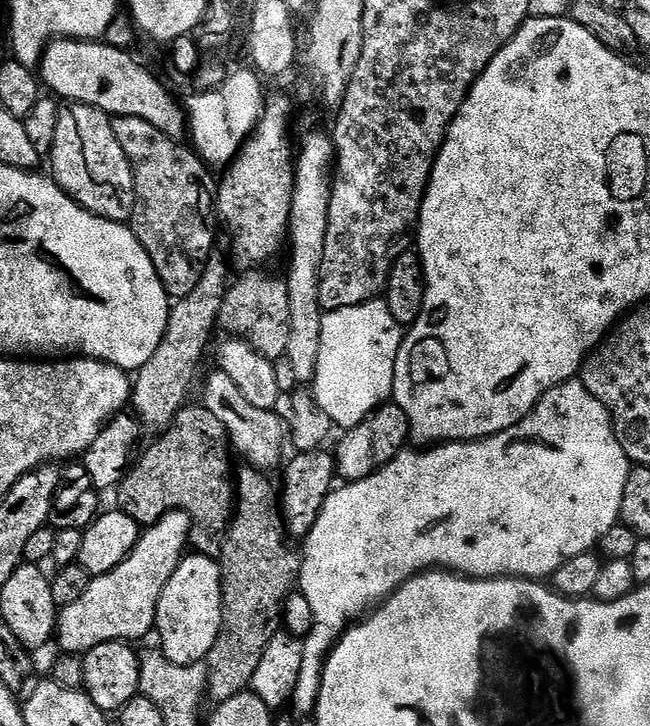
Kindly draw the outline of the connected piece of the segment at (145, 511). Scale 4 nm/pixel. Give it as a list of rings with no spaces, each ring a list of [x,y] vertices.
[[[185,406],[182,411],[176,415],[174,422],[159,436],[151,441],[152,445],[145,450],[144,454],[129,467],[125,477],[118,485],[118,491],[115,493],[119,511],[125,512],[130,518],[134,518],[134,522],[141,526],[157,524],[167,512],[184,512],[191,519],[193,525],[209,528],[212,532],[223,533],[227,529],[234,515],[234,467],[232,468],[232,456],[234,457],[234,449],[228,438],[226,426],[222,426],[222,422],[218,418],[214,418],[214,414],[210,414],[210,410],[206,410],[203,406]]]

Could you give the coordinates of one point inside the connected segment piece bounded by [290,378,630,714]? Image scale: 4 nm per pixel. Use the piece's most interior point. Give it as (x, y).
(520, 504)

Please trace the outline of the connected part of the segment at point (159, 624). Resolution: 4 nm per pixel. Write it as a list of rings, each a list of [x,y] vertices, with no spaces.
[[[188,554],[180,561],[177,570],[170,576],[166,587],[162,590],[156,611],[156,635],[160,638],[160,650],[164,656],[178,665],[192,665],[205,661],[214,642],[221,632],[221,623],[224,620],[224,595],[221,592],[221,568],[215,557],[204,554]]]

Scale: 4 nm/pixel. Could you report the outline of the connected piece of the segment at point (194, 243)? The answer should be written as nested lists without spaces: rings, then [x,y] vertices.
[[[115,117],[112,129],[130,162],[136,183],[136,211],[132,213],[130,227],[150,254],[150,262],[154,262],[154,270],[169,297],[173,301],[186,298],[198,286],[206,262],[214,255],[214,196],[211,191],[208,193],[212,184],[209,165],[187,143],[171,140],[162,130],[154,130],[150,122],[142,122],[142,118]]]

